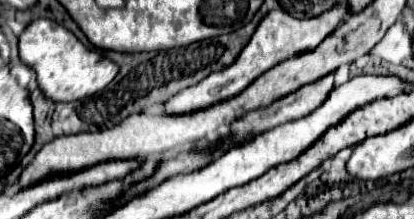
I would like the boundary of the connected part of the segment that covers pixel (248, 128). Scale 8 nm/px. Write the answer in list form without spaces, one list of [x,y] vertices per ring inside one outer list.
[[[327,74],[325,78],[301,86],[297,92],[287,94],[285,98],[279,98],[267,108],[245,114],[243,120],[231,126],[231,132],[237,134],[237,138],[255,138],[265,130],[271,130],[283,122],[297,120],[303,114],[311,114],[317,106],[321,106],[321,102],[325,102],[331,90],[333,90],[333,74]]]

